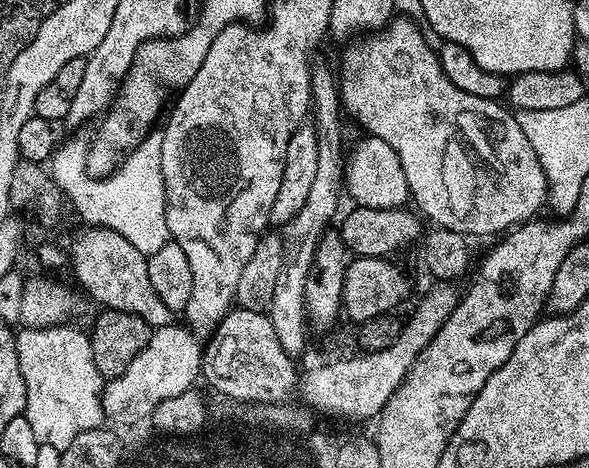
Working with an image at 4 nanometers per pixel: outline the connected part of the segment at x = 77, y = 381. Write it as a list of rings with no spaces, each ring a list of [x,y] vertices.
[[[72,326],[22,327],[16,333],[19,368],[27,386],[24,415],[39,444],[59,451],[80,432],[96,430],[105,420],[101,400],[105,379],[95,366],[88,333]]]

